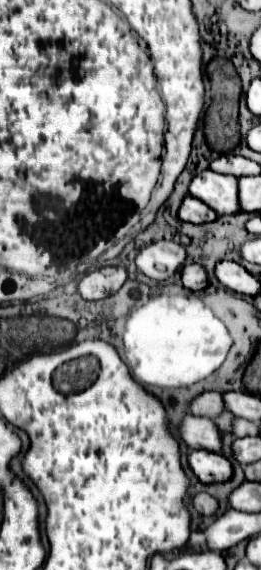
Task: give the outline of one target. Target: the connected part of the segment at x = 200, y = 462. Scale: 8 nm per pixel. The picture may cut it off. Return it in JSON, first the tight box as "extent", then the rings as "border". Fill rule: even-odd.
{"extent":[187,449,233,483],"border":[[[203,449],[191,451],[187,455],[187,463],[201,483],[223,483],[233,475],[231,463],[219,453],[211,453]]]}

